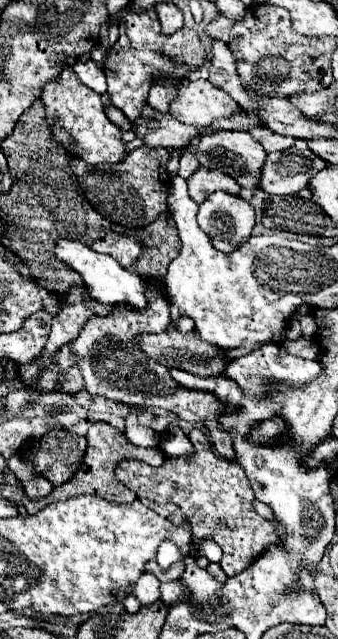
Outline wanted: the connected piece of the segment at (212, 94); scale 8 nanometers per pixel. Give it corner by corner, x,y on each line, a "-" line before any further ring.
186,80
178,88
178,96
170,102
170,114
190,126
208,128
214,120
238,112
238,104
230,94
222,92
208,80

